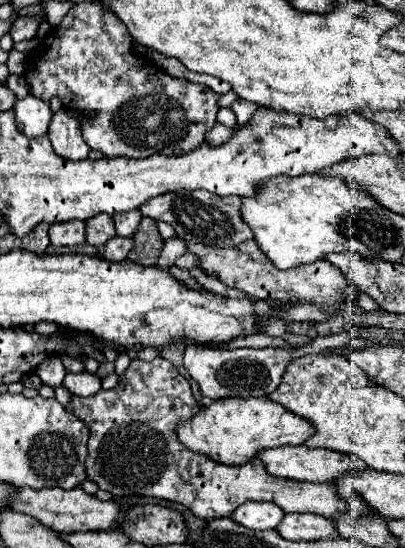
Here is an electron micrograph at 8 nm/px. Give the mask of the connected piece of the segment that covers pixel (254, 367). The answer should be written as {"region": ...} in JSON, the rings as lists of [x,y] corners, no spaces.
{"region":[[[352,328],[342,334],[330,334],[330,336],[316,336],[312,342],[304,346],[294,348],[236,348],[236,350],[220,350],[220,348],[206,348],[206,346],[188,346],[184,351],[184,368],[192,376],[192,380],[198,382],[202,394],[210,400],[218,398],[262,398],[276,390],[282,374],[286,372],[286,366],[298,358],[298,354],[318,354],[334,348],[346,346],[360,328]]]}

